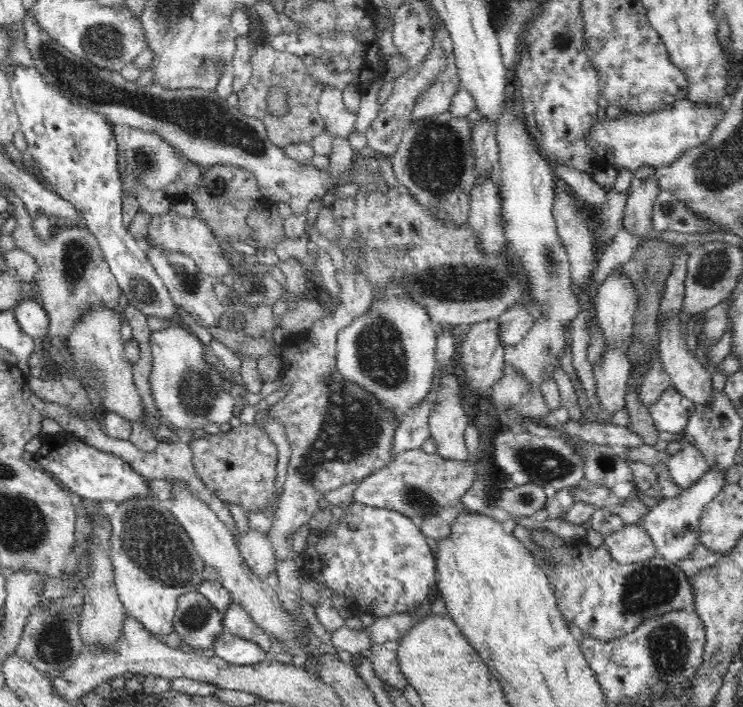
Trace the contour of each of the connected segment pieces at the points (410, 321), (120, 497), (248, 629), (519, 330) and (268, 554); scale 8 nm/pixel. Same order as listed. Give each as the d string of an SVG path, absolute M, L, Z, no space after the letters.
M399 284L384 288L380 300L374 298L370 310L364 316L356 318L350 326L346 326L338 332L338 340L336 340L338 371L348 382L374 394L385 406L385 410L389 410L392 415L396 413L399 418L404 420L405 414L414 410L432 390L434 374L436 374L437 336L435 330L436 326L427 310L420 306L420 302L414 302L411 298L407 298L405 290Z
M41 434L40 437L42 446L39 449L38 466L58 480L73 496L98 503L114 502L116 505L153 496L148 489L148 481L119 456L86 445L71 434Z
M232 600L230 606L223 613L223 623L228 632L239 638L258 644L260 649L266 651L271 649L271 639L249 615L249 612L236 601Z
M516 302L497 319L499 322L499 337L503 346L522 342L536 320L526 311L526 306L519 302Z
M250 529L240 537L238 548L248 568L260 579L264 580L272 570L275 570L276 555L269 533Z

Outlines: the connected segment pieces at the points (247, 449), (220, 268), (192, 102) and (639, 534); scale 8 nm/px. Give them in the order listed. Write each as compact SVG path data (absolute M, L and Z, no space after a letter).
M256 423L241 424L226 433L198 433L189 445L196 473L217 498L228 504L242 506L246 514L274 506L278 451L263 426L259 428Z
M170 212L161 215L151 215L151 221L147 226L149 239L153 246L159 246L163 250L182 252L192 257L203 273L220 278L224 275L232 275L232 267L228 262L225 251L221 249L219 242L214 238L208 225L197 217L186 218Z
M30 10L25 17L25 30L26 47L30 49L35 67L52 88L74 104L104 115L112 125L124 124L153 132L204 169L226 164L254 172L262 196L272 203L288 203L293 215L304 214L312 199L324 196L340 182L331 176L329 168L320 171L313 164L303 166L290 159L268 138L267 128L259 118L242 114L216 91L200 88L168 90L155 82L139 87L120 73L101 69L58 45L36 25Z
M625 524L618 532L608 534L603 544L622 565L644 563L656 554L652 539L637 524Z

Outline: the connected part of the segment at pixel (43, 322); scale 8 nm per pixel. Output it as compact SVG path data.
M39 299L21 300L13 308L13 311L18 324L26 334L45 341L48 336L50 321L48 313L44 310Z

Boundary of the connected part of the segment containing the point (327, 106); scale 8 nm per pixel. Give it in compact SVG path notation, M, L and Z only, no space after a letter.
M323 84L322 92L320 92L320 100L318 102L318 110L320 116L325 120L325 130L334 138L346 138L356 122L358 114L348 112L342 98L342 91Z

